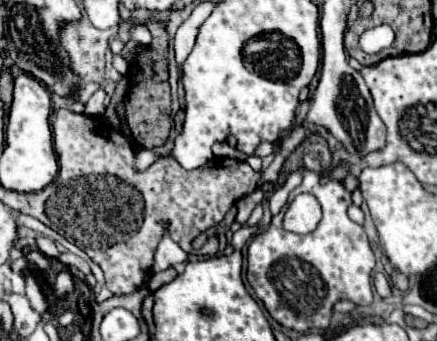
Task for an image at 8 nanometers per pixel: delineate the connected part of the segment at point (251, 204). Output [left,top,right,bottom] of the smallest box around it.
[236,188,264,225]

